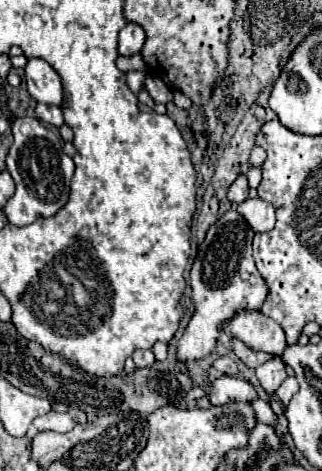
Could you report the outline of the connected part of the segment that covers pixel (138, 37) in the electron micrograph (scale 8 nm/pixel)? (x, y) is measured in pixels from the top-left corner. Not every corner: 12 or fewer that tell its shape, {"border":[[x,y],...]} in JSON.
{"border":[[127,23],[119,31],[119,53],[129,57],[141,51],[145,29]]}

